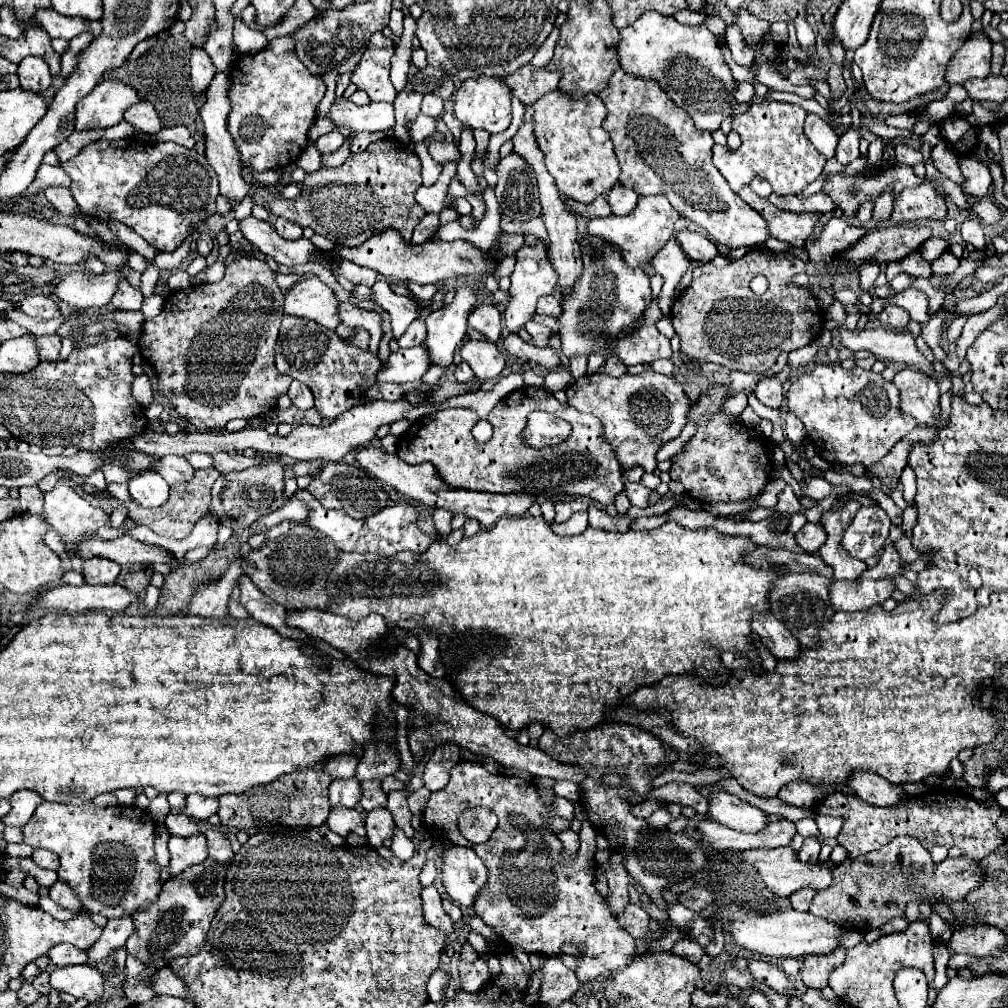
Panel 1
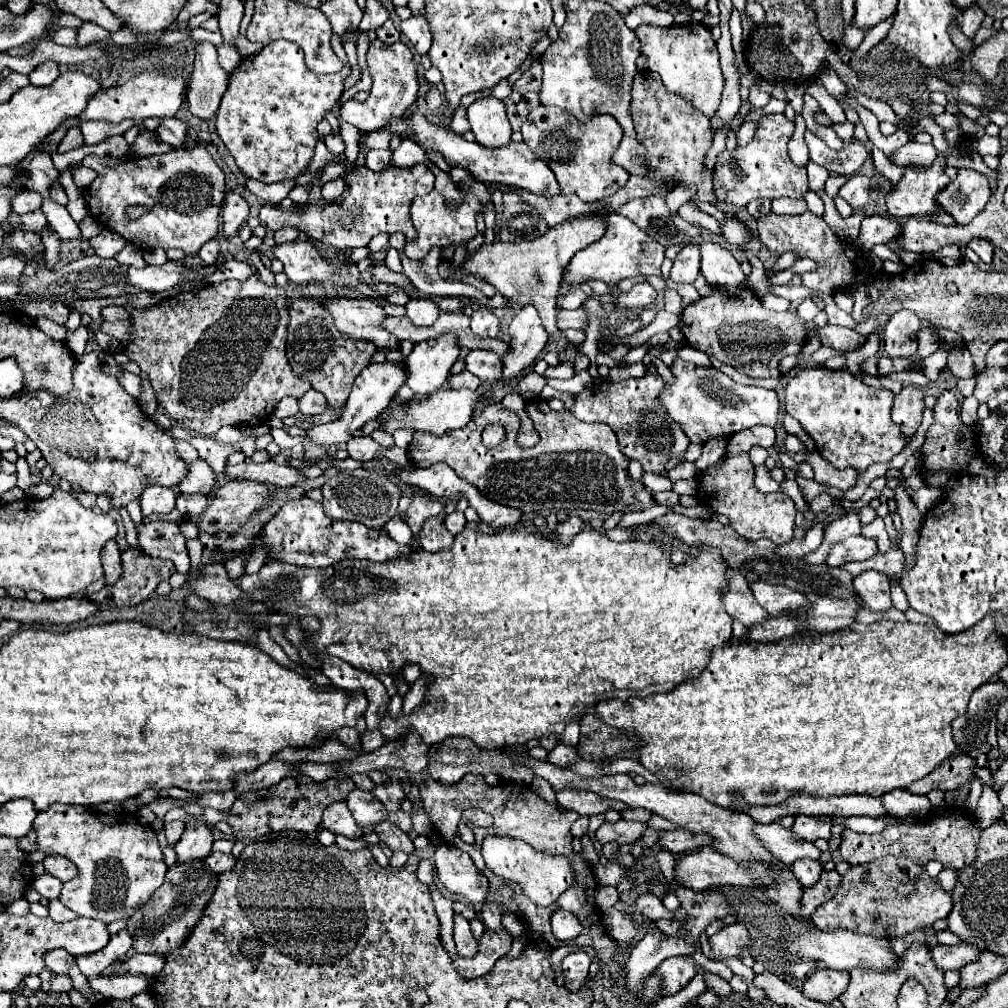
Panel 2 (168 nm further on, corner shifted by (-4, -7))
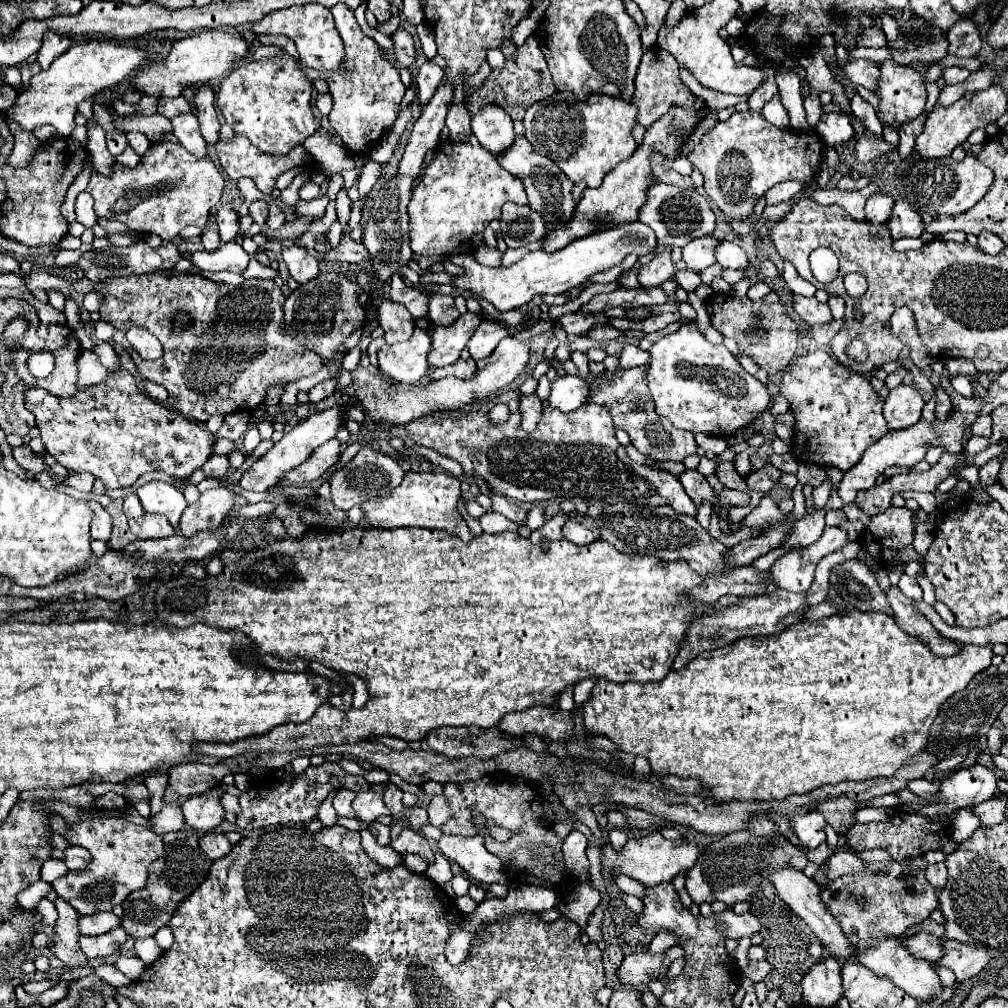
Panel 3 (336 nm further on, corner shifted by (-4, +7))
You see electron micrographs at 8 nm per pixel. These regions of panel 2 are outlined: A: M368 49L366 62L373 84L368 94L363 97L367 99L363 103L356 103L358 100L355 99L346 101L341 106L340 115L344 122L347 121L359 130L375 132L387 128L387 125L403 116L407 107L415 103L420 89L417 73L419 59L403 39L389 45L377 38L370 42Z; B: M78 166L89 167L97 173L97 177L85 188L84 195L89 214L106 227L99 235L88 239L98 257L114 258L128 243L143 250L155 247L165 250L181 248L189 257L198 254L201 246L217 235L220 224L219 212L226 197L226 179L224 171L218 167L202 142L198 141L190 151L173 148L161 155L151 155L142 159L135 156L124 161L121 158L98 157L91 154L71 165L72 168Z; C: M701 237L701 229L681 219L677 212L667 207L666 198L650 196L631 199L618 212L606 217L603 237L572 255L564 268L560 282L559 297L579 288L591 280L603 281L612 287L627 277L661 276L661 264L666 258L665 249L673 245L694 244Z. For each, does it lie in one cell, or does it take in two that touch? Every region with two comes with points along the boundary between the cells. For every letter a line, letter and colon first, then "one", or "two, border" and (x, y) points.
A: one
B: two, border (106, 228), (112, 228), (128, 242)
C: two, border (618, 212), (626, 216), (665, 248)

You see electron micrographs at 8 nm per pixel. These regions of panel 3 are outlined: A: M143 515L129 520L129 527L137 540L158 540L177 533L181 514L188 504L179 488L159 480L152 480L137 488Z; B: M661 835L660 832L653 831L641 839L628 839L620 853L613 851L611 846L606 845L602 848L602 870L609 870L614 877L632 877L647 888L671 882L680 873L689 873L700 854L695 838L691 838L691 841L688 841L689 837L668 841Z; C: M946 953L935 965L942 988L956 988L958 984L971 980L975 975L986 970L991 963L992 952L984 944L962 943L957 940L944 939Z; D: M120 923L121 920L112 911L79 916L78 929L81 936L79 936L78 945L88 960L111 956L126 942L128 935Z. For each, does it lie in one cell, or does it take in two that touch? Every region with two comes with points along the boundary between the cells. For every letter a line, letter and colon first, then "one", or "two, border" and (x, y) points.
A: two, border (144, 512), (159, 513), (176, 528)
B: one
C: two, border (937, 965), (947, 966), (958, 983)
D: two, border (120, 926), (102, 934), (81, 936)

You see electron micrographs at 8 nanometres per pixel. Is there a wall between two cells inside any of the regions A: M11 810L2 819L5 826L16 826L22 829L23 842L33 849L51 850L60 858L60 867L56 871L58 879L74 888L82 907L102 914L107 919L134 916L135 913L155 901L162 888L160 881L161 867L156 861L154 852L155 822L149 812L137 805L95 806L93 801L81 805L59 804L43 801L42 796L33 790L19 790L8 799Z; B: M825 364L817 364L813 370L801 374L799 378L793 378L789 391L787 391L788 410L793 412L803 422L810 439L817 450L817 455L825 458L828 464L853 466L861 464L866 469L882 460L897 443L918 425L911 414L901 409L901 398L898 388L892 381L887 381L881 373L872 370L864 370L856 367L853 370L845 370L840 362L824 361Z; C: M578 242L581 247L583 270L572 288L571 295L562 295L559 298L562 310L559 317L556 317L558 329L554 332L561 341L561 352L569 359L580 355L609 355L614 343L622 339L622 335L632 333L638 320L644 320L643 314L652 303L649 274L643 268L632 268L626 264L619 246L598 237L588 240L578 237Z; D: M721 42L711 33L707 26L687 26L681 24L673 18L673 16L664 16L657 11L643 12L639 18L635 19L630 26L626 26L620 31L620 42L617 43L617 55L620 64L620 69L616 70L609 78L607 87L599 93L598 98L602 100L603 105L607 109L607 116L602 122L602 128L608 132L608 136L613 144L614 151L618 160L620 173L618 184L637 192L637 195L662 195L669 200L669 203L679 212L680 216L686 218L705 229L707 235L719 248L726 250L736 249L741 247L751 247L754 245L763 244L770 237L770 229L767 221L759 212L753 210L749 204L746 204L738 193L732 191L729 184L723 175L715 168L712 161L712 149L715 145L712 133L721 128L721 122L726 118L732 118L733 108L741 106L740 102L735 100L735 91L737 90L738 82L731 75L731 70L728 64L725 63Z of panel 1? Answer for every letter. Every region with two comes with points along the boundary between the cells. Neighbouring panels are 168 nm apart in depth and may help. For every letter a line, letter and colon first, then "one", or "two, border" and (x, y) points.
A: two, border (44, 801), (36, 808), (34, 814), (22, 829)
B: one
C: one
D: two, border (620, 69), (627, 74), (652, 79), (687, 114), (696, 127), (711, 133)

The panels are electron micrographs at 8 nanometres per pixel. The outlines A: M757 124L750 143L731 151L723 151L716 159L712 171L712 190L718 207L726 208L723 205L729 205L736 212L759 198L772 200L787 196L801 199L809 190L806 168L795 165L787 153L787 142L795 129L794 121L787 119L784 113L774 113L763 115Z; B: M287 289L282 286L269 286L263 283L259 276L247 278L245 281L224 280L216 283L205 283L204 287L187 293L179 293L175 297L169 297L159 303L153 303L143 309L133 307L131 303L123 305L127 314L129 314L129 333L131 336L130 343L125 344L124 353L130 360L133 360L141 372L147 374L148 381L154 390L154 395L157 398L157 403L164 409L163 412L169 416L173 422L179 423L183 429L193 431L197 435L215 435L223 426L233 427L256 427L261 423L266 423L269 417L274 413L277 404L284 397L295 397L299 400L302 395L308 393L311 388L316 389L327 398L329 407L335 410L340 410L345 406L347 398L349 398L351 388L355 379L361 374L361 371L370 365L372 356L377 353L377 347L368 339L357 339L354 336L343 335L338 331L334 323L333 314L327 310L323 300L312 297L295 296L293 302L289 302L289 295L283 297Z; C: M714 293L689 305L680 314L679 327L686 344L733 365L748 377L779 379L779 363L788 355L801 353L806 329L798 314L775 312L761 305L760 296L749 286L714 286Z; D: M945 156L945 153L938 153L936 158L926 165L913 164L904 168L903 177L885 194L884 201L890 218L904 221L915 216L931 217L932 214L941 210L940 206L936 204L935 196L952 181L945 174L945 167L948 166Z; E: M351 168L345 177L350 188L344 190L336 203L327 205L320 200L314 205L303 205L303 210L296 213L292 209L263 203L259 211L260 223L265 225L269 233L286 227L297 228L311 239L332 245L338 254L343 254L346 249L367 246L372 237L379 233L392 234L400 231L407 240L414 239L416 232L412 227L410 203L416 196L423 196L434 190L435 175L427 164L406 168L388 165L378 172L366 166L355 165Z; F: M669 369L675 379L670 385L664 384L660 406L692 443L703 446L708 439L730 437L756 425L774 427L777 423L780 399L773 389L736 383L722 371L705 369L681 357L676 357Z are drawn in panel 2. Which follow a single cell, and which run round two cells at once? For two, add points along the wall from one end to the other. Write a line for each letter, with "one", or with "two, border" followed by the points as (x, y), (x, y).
A: one
B: two, border (289, 302), (285, 355), (290, 367), (312, 387)
C: one
D: one
E: one
F: one

